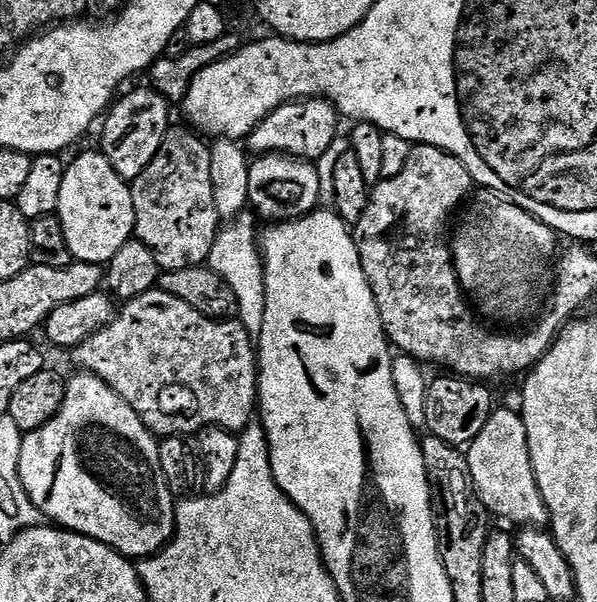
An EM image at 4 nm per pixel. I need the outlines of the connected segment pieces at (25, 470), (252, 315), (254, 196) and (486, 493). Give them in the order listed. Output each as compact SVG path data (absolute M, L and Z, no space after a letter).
M81 371L67 381L68 389L58 414L46 426L27 433L22 442L20 477L30 502L59 527L94 538L129 558L155 556L176 535L176 505L162 474L157 437L138 414L102 378Z
M241 214L236 219L227 221L221 232L216 235L216 241L206 261L207 267L218 273L234 290L238 298L236 307L238 319L253 338L259 337L262 330L262 318L266 314L264 257L258 243L258 228L256 232L255 223L257 224L257 221L248 214Z
M271 152L268 156L257 156L249 163L250 194L248 202L251 211L264 222L287 222L300 220L317 211L320 190L320 175L316 164L311 160L300 160L297 156L281 156L279 152Z
M497 407L486 422L482 434L467 445L470 478L478 498L493 517L501 516L515 526L544 526L549 523L548 507L538 490L524 418L519 411Z

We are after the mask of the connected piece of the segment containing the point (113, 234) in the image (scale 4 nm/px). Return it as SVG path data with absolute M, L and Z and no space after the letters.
M95 151L82 153L73 164L71 161L65 167L62 190L58 194L56 215L62 222L62 230L66 233L66 244L70 246L73 261L104 266L114 258L114 254L118 254L118 250L122 250L122 246L126 246L128 240L133 239L136 231L136 215L129 181L121 178L118 170L114 170L114 166L110 166L103 151Z

